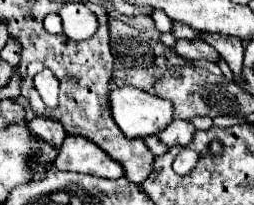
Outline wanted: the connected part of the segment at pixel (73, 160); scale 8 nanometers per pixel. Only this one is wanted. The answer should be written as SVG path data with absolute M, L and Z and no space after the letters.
M83 135L65 137L65 143L59 147L55 167L59 171L89 173L105 179L123 177L123 167L119 167L115 159L107 159L107 155L103 155L103 149L95 147L91 139L83 139Z

